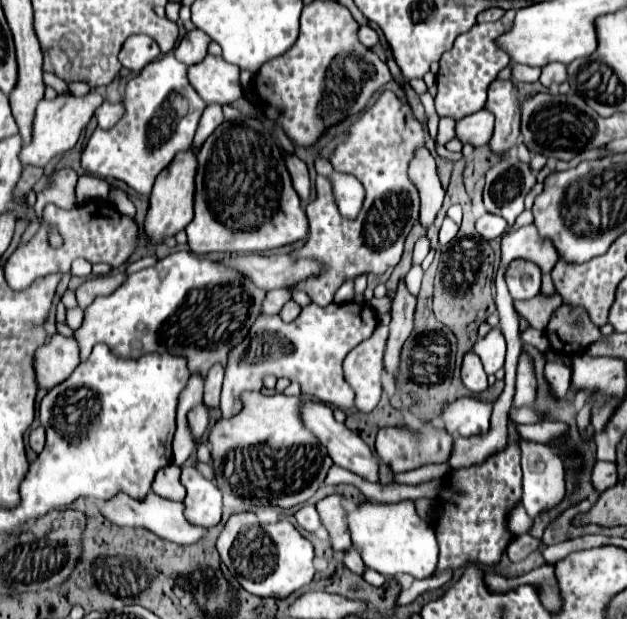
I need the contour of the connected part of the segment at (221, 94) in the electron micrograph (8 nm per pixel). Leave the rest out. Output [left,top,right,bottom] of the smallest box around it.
[187,55,243,105]

